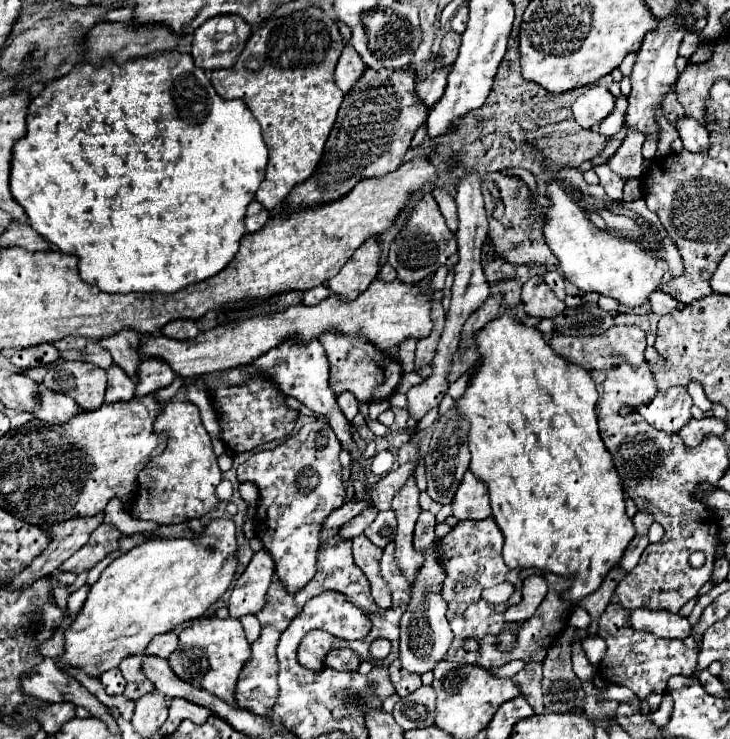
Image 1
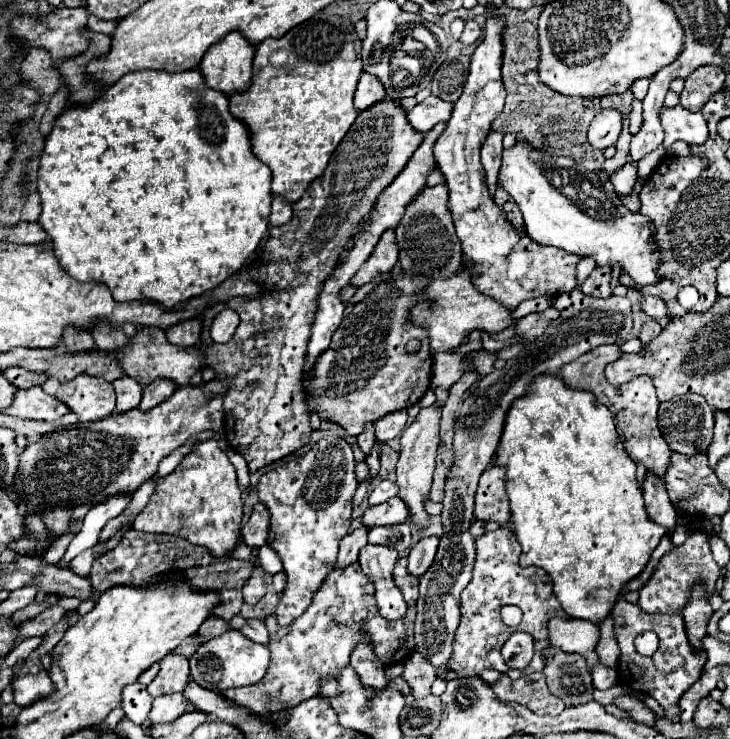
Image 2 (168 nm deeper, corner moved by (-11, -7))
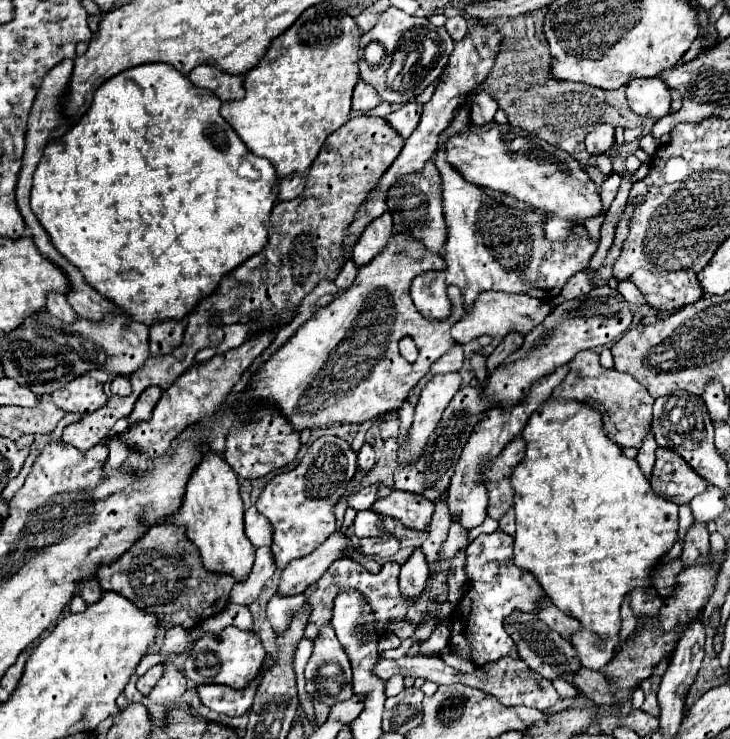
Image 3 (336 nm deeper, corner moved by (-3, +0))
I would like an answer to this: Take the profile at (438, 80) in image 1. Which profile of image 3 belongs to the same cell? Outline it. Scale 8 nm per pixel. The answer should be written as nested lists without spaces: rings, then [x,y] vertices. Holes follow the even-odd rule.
[[[412,101],[412,103],[404,103],[402,107],[392,111],[390,115],[386,115],[384,121],[392,129],[396,129],[404,139],[408,139],[420,121],[420,113],[422,113],[422,105]]]

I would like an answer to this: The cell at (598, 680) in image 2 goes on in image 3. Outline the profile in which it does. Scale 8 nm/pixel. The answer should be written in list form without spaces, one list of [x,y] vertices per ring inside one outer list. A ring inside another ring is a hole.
[[[548,399],[544,401],[544,405],[532,413],[532,417],[528,419],[528,425],[522,431],[522,437],[526,441],[526,457],[524,461],[514,469],[512,475],[512,487],[516,491],[514,495],[514,511],[516,511],[516,535],[514,535],[514,563],[532,573],[540,587],[544,589],[544,593],[552,599],[552,603],[568,613],[570,617],[580,621],[580,633],[572,633],[570,635],[570,643],[576,649],[576,655],[580,659],[580,663],[588,669],[600,671],[612,657],[616,647],[620,645],[620,605],[622,599],[628,591],[632,591],[634,587],[652,587],[652,575],[660,565],[660,559],[672,549],[672,545],[678,541],[678,505],[672,501],[666,501],[664,497],[656,495],[650,487],[650,481],[644,477],[644,473],[640,471],[638,463],[624,457],[620,447],[614,441],[608,441],[608,437],[604,437],[602,433],[602,419],[596,413],[596,409],[588,407],[588,405],[580,405],[576,401],[566,403],[566,401],[558,401],[558,399]]]

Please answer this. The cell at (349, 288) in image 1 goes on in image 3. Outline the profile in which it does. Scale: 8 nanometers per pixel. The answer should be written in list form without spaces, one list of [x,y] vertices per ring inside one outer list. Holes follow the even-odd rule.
[[[386,211],[384,215],[374,219],[372,225],[368,225],[368,229],[364,229],[352,253],[352,261],[358,267],[370,263],[384,249],[390,235],[392,235],[392,215]]]

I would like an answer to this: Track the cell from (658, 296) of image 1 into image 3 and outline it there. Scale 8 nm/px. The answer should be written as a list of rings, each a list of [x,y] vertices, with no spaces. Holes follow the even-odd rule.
[[[626,279],[618,283],[618,291],[622,293],[622,297],[628,303],[644,303],[644,295],[640,293],[640,289],[636,289],[636,285],[630,283],[630,281],[626,281]]]

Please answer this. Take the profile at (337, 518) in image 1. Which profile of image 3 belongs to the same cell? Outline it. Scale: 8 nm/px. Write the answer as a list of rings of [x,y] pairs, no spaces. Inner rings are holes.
[[[392,491],[390,497],[376,501],[372,505],[372,509],[402,521],[404,527],[424,531],[424,529],[430,527],[432,513],[434,513],[434,503],[424,499],[424,497],[416,497],[414,493]]]

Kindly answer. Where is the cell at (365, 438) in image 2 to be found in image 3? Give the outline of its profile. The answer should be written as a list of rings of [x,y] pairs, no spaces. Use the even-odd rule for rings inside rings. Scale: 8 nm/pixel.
[[[364,445],[360,449],[360,453],[358,453],[358,465],[360,465],[360,469],[362,471],[370,471],[374,467],[374,463],[376,463],[376,459],[374,459],[372,445]]]

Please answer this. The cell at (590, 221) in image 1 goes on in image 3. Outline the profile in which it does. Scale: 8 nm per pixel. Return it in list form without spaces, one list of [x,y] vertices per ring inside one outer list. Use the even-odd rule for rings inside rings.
[[[492,121],[482,127],[470,123],[468,131],[448,137],[444,147],[448,163],[466,181],[486,189],[498,189],[546,213],[548,219],[544,223],[544,231],[552,241],[568,237],[572,233],[572,223],[584,223],[588,217],[602,215],[598,189],[580,163],[534,133],[514,129],[510,123],[498,125]]]

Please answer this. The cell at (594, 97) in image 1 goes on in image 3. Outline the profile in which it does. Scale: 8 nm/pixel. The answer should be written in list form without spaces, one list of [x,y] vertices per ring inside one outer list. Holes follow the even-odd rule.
[[[608,123],[596,125],[586,137],[586,151],[590,155],[602,155],[610,151],[612,145],[614,145],[614,127]]]

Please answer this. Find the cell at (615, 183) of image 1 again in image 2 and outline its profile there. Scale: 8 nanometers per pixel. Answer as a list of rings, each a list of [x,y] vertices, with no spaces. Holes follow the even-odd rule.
[[[624,164],[620,170],[616,170],[614,174],[610,174],[610,182],[614,184],[614,192],[616,194],[630,194],[632,186],[636,182],[636,164]]]

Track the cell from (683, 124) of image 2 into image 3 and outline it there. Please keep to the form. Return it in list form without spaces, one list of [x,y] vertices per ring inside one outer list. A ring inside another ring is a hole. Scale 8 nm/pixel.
[[[658,77],[634,79],[626,85],[626,101],[642,117],[664,117],[670,111],[670,91]]]

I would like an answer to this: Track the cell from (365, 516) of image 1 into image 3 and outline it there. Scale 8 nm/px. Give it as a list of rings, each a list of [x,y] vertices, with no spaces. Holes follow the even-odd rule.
[[[340,531],[334,533],[332,537],[328,537],[328,541],[324,541],[320,547],[316,547],[310,555],[292,561],[282,571],[282,577],[280,577],[276,593],[284,595],[284,597],[304,593],[312,583],[316,583],[324,575],[328,565],[332,561],[336,561],[346,547],[350,551],[354,551],[354,547],[352,547],[348,537],[344,537]]]

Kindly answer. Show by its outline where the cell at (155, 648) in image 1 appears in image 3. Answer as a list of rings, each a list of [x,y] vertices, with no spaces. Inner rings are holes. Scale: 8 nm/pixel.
[[[156,665],[152,669],[148,669],[136,683],[136,689],[142,693],[142,695],[148,695],[152,691],[152,687],[156,685],[156,681],[160,679],[160,673],[162,673],[162,665]]]

